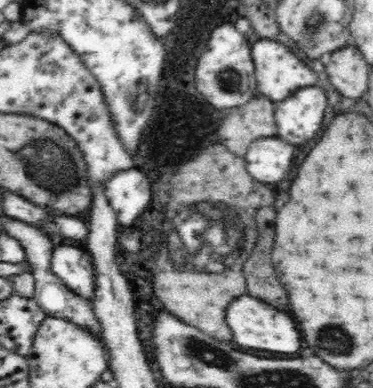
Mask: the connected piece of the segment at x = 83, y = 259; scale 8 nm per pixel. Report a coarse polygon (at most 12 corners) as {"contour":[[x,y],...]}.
{"contour":[[56,241],[50,267],[70,291],[93,302],[87,250]]}

